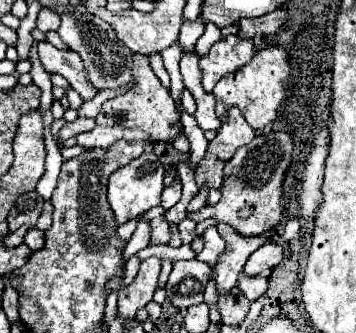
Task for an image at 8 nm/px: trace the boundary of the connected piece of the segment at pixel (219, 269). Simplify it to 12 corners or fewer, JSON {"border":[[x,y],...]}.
{"border":[[218,223],[226,241],[212,267],[218,297],[230,293],[244,263],[268,235],[242,239],[230,225]]}

